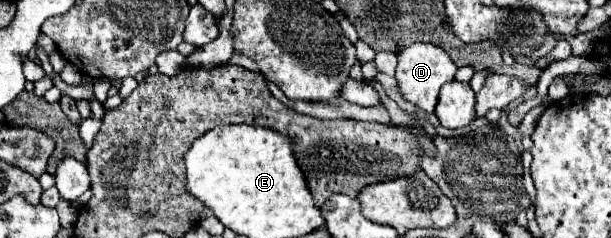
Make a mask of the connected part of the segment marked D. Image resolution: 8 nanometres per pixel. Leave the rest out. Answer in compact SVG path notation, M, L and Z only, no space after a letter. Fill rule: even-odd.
M413 44L405 50L401 50L397 54L397 70L395 70L395 78L397 78L397 86L401 90L401 96L419 106L425 112L433 112L437 106L437 94L441 90L441 86L449 80L453 80L457 66L449 60L449 56L445 54L445 50L441 50L439 46L433 44Z

